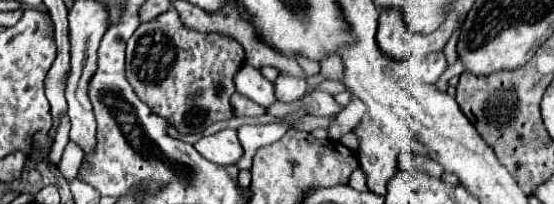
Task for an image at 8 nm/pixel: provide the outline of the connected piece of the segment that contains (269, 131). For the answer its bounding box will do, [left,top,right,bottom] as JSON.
[238,117,292,169]

